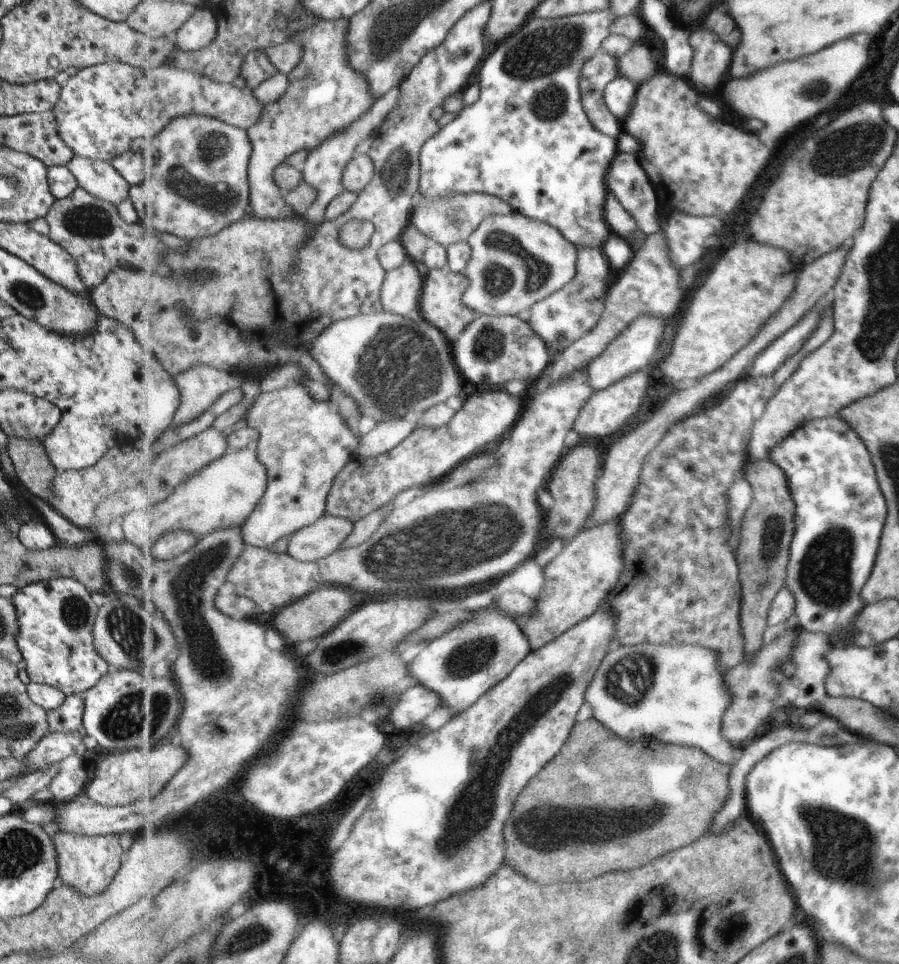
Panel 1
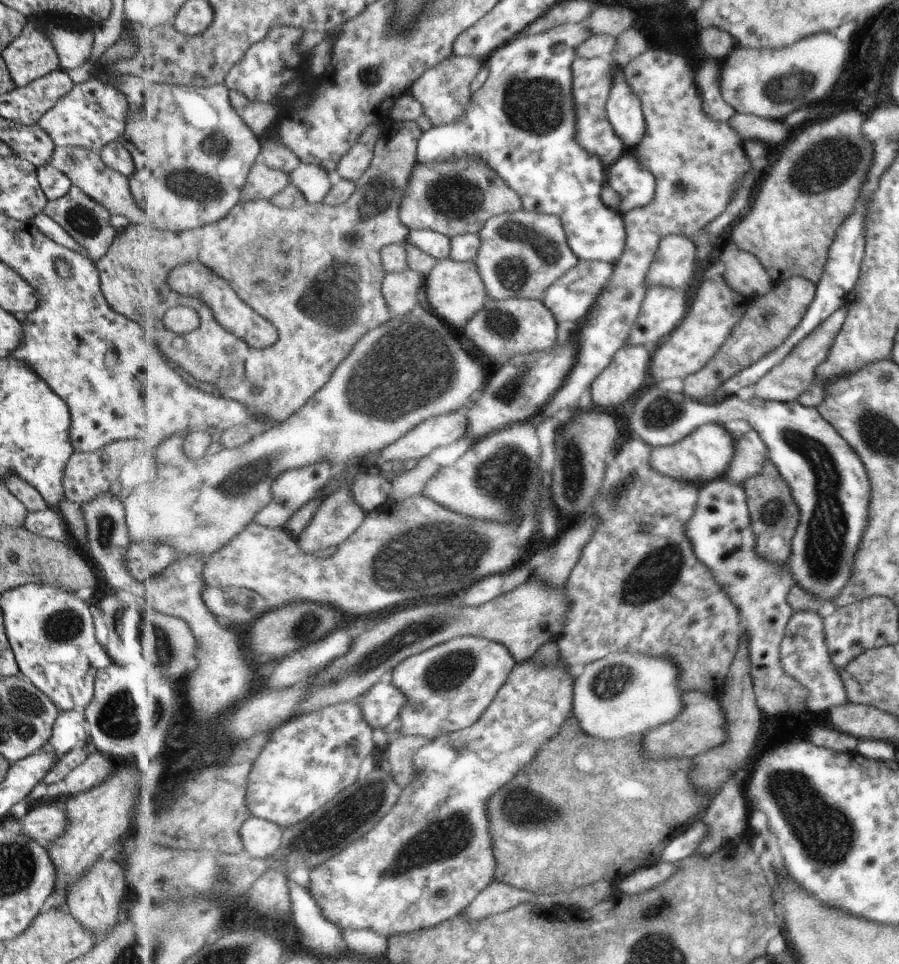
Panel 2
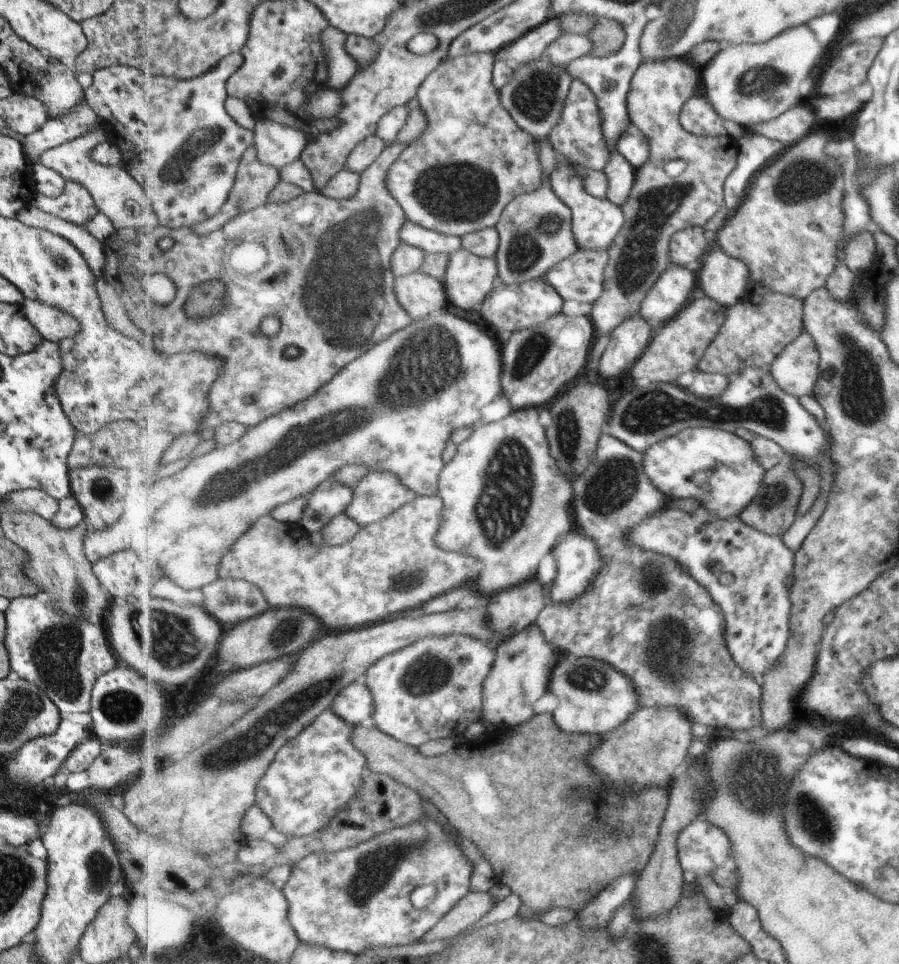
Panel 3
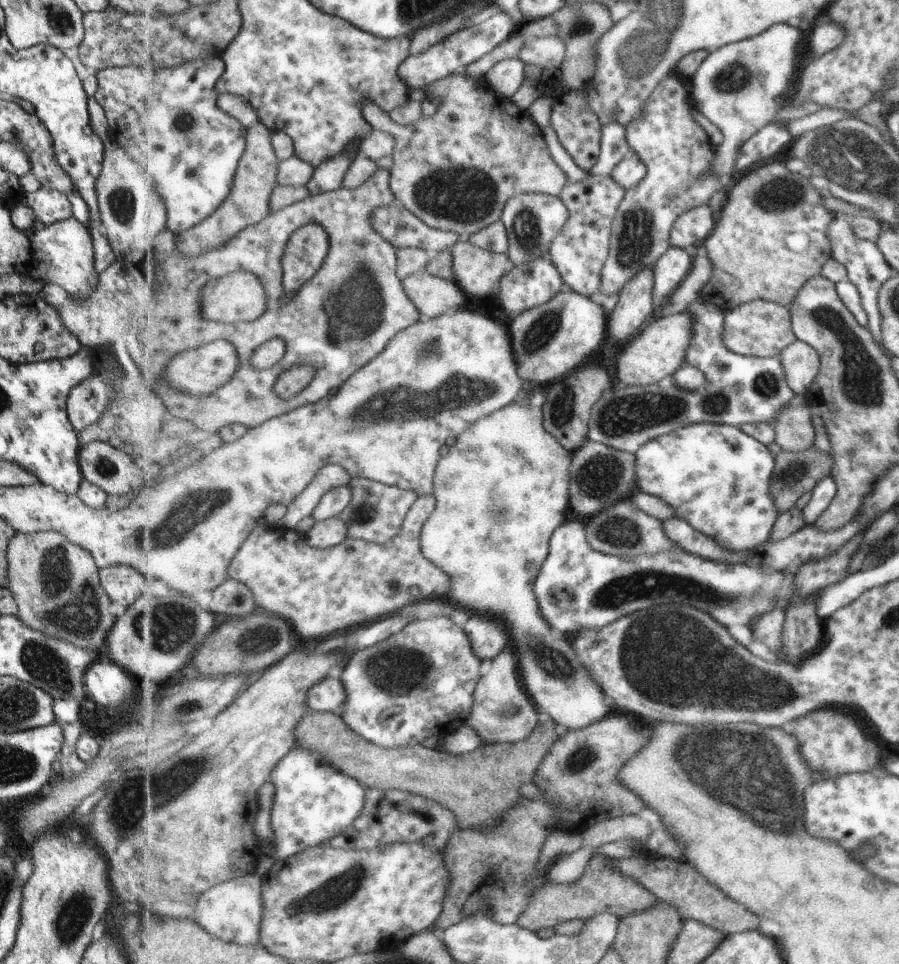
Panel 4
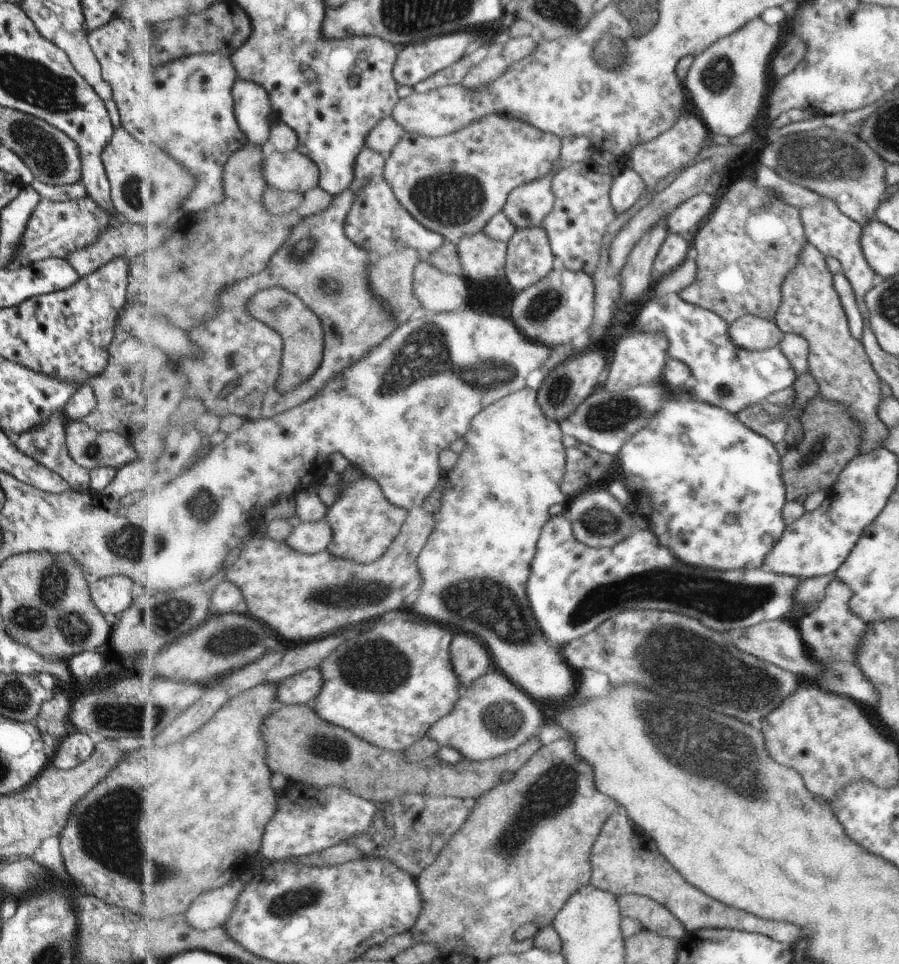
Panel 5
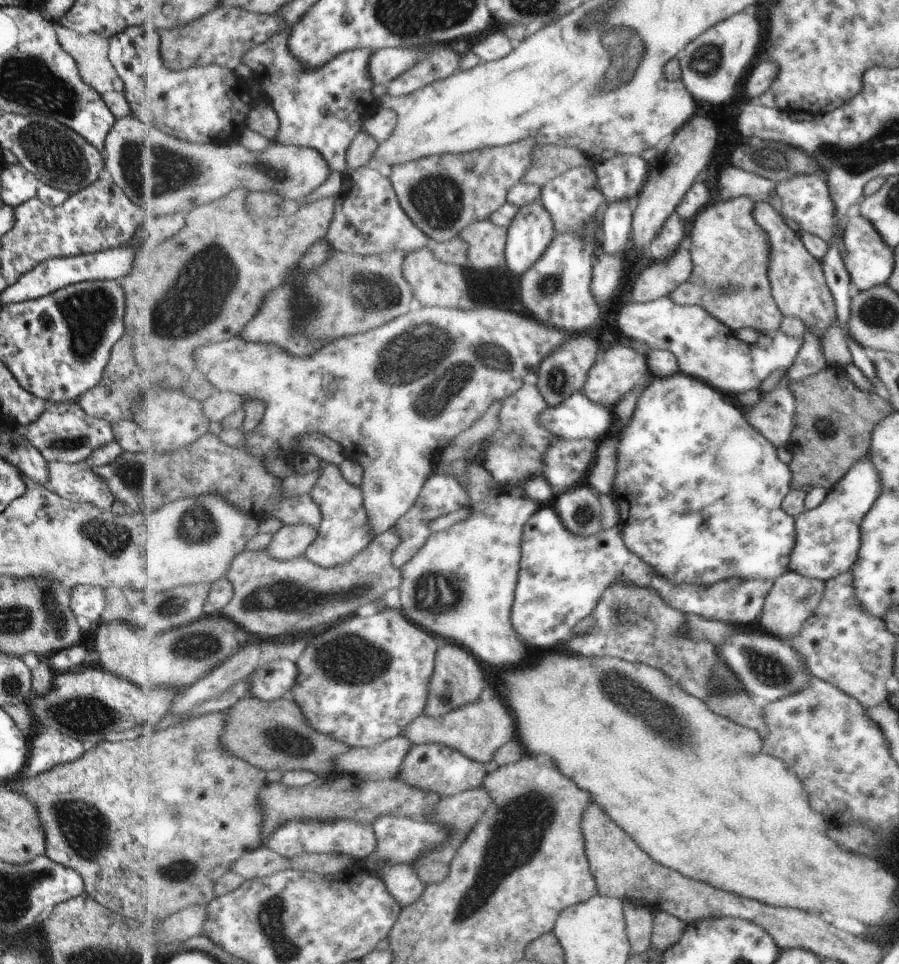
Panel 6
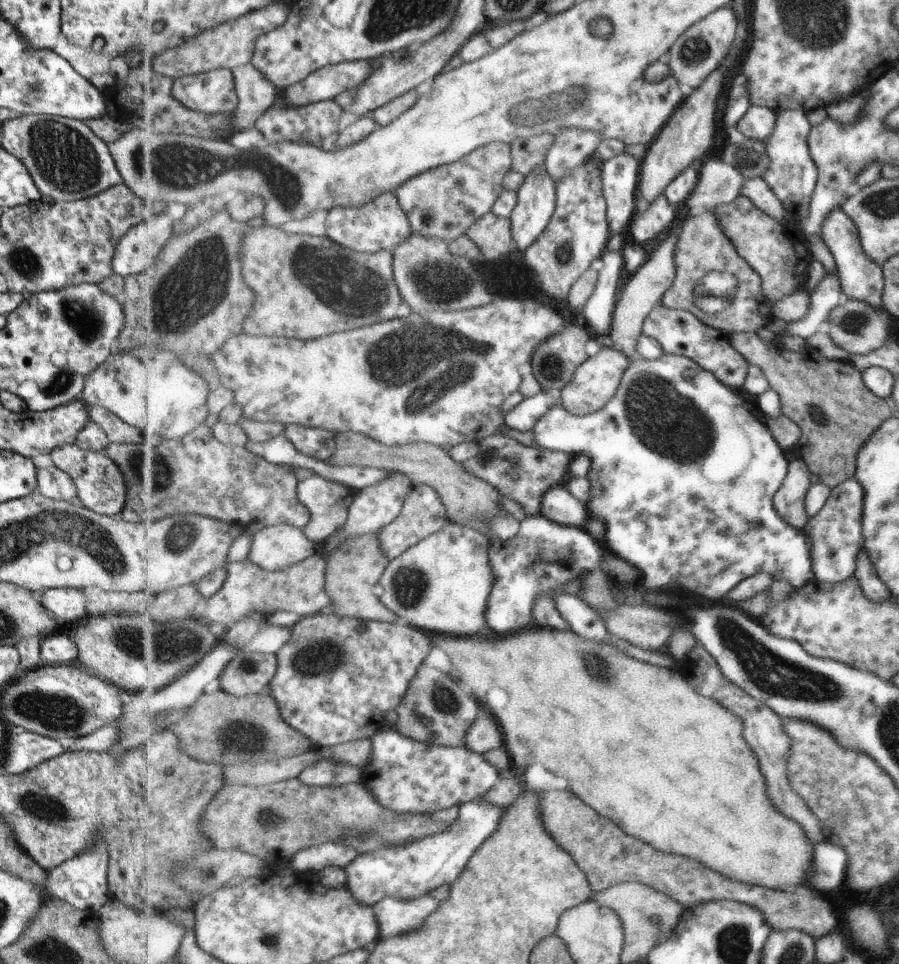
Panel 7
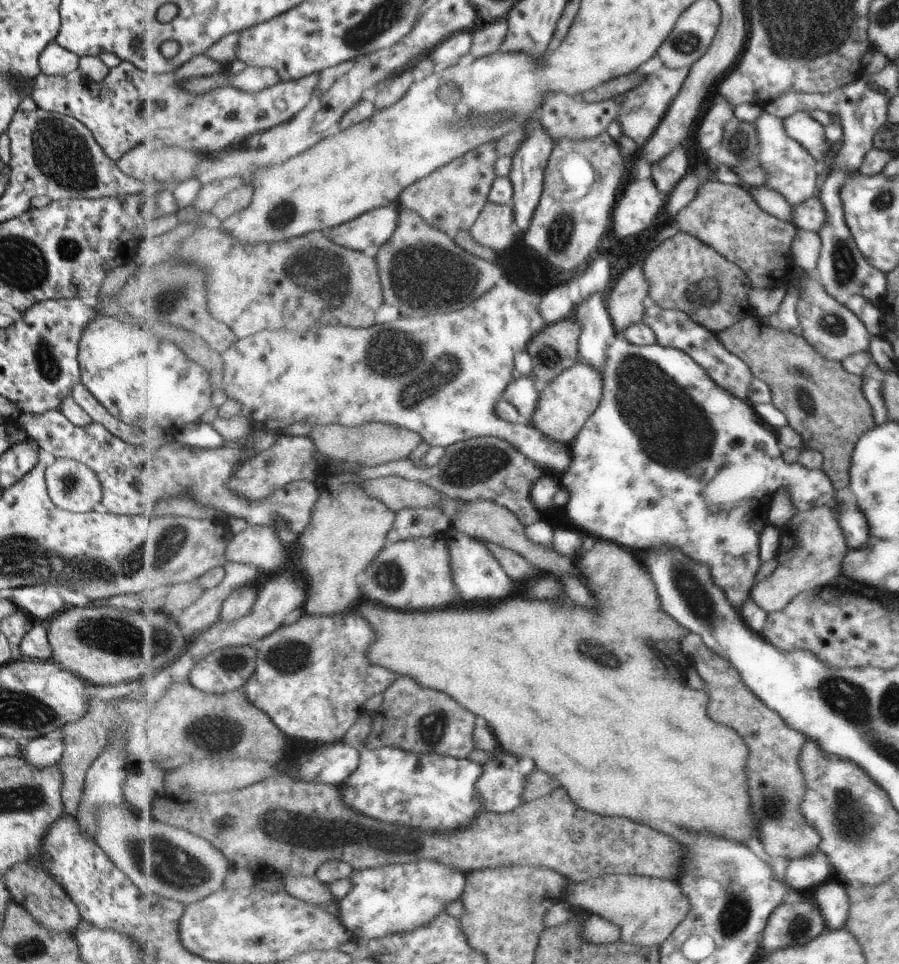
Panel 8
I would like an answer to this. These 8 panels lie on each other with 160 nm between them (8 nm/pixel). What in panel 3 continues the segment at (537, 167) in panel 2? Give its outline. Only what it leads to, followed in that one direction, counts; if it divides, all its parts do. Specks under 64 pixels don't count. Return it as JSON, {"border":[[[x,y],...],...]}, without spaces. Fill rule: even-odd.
{"border":[[[543,56],[533,64],[515,67],[513,80],[507,86],[499,88],[497,94],[503,108],[513,116],[517,126],[529,132],[538,146],[538,143],[544,139],[552,143],[553,126],[561,118],[573,81],[572,76],[563,67],[557,67],[547,56]],[[553,144],[551,147],[556,154],[556,163],[554,170],[548,176],[548,184],[556,192],[559,200],[562,200],[573,212],[574,233],[578,246],[584,249],[607,249],[610,252],[614,240],[618,238],[618,234],[626,224],[623,209],[608,198],[595,198],[590,192],[587,192],[581,178],[570,168],[575,164],[557,152]]]}

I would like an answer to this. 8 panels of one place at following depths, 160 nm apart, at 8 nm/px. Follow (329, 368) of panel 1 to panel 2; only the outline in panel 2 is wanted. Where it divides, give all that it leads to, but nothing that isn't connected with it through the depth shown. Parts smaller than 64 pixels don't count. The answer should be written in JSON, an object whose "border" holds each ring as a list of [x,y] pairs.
{"border":[[[417,306],[409,315],[398,318],[393,317],[383,326],[370,330],[358,342],[354,350],[342,360],[337,370],[334,372],[334,375],[331,377],[330,382],[322,389],[319,389],[300,411],[297,411],[295,415],[290,416],[287,420],[251,438],[251,440],[244,445],[233,447],[232,449],[226,447],[215,448],[212,452],[209,452],[209,454],[200,459],[187,457],[184,452],[173,454],[173,456],[167,454],[167,458],[161,460],[159,463],[159,476],[158,483],[156,484],[155,500],[133,499],[131,501],[133,506],[131,506],[131,512],[127,512],[127,521],[125,522],[127,536],[129,540],[135,541],[136,543],[149,540],[149,542],[153,544],[157,541],[169,544],[174,548],[175,553],[178,554],[178,558],[175,562],[181,560],[183,557],[187,559],[191,559],[192,557],[210,557],[235,540],[239,534],[245,531],[246,528],[254,522],[256,514],[259,511],[263,510],[268,504],[274,502],[274,482],[287,471],[293,471],[294,469],[321,463],[329,463],[336,469],[341,468],[341,466],[350,461],[360,462],[361,464],[375,463],[385,447],[389,447],[393,443],[397,443],[398,440],[402,439],[405,435],[411,434],[414,428],[417,428],[421,423],[425,423],[427,419],[433,419],[439,415],[446,415],[459,411],[469,411],[478,403],[477,401],[479,401],[480,397],[484,394],[487,382],[489,382],[487,368],[483,366],[483,362],[481,362],[479,358],[475,358],[469,350],[465,350],[465,346],[463,346],[459,334],[451,328],[451,325],[448,325],[437,313],[433,314],[431,310],[425,310],[425,308]]]}

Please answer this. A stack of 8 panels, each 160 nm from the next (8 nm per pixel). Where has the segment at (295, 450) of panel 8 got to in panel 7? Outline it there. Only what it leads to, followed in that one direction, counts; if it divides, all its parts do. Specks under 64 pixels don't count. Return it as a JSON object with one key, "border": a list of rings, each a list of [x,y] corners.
{"border":[[[199,425],[191,434],[185,435],[180,439],[167,439],[164,438],[163,442],[159,445],[151,443],[146,445],[145,443],[131,444],[131,443],[110,443],[104,450],[105,454],[117,463],[121,474],[123,475],[126,484],[126,499],[122,511],[120,512],[120,518],[129,522],[139,521],[160,521],[166,517],[172,517],[180,515],[181,513],[191,513],[192,515],[201,515],[208,517],[209,519],[222,520],[224,523],[237,523],[244,527],[252,522],[266,525],[278,525],[281,523],[289,523],[295,525],[297,528],[305,529],[309,524],[311,515],[307,506],[305,506],[298,497],[298,484],[300,483],[301,470],[295,469],[284,463],[272,463],[262,456],[254,455],[249,449],[243,447],[234,447],[233,445],[222,443],[212,431],[212,428],[206,425]]]}

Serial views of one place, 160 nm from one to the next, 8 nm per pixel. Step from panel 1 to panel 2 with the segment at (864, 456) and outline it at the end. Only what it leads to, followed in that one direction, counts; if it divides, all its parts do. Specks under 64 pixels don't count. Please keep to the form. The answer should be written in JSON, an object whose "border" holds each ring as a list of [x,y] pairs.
{"border":[[[653,386],[645,390],[645,394],[632,404],[633,410],[629,414],[629,430],[625,432],[633,437],[643,439],[651,448],[675,444],[685,436],[693,434],[703,424],[733,424],[733,426],[752,427],[768,444],[769,460],[782,472],[793,490],[794,499],[798,502],[801,520],[798,530],[792,540],[793,551],[789,558],[790,570],[799,585],[805,590],[811,589],[811,594],[822,604],[829,601],[841,590],[848,579],[852,556],[859,537],[865,528],[867,520],[867,503],[869,498],[869,483],[863,465],[858,456],[849,448],[849,445],[839,436],[835,429],[818,413],[817,408],[808,407],[801,401],[781,402],[773,399],[764,399],[759,395],[748,400],[741,396],[729,395],[718,397],[709,404],[698,398],[687,397],[682,393],[667,391],[661,386]]]}

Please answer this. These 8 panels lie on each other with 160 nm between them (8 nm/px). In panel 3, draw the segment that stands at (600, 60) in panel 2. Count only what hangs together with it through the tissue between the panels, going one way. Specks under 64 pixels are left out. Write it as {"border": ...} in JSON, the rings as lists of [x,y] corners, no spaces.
{"border":[[[579,79],[572,82],[561,118],[553,126],[551,141],[555,150],[575,165],[583,165],[601,172],[609,163],[610,147],[602,129],[602,116],[597,97],[591,87]]]}

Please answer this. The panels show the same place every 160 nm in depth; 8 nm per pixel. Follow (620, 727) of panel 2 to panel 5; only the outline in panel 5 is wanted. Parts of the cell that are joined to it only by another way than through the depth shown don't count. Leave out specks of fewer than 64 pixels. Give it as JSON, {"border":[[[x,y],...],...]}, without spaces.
{"border":[[[529,387],[522,388],[516,393],[511,393],[509,396],[494,402],[490,407],[481,411],[472,421],[470,432],[464,437],[467,441],[467,446],[462,450],[459,464],[447,474],[448,484],[442,498],[443,504],[440,513],[435,516],[437,526],[435,532],[430,536],[425,547],[418,556],[418,567],[423,579],[422,587],[420,588],[420,595],[415,601],[414,607],[410,610],[413,616],[419,616],[427,620],[435,620],[435,622],[443,622],[443,625],[453,624],[465,632],[477,634],[491,650],[493,660],[497,662],[497,668],[501,668],[505,674],[517,685],[520,689],[525,690],[527,694],[531,694],[537,702],[549,702],[549,700],[567,700],[575,694],[575,678],[569,666],[567,666],[567,659],[565,657],[566,646],[557,643],[550,643],[545,638],[544,634],[539,632],[537,622],[533,618],[529,600],[527,600],[527,580],[530,580],[532,564],[534,562],[535,553],[538,550],[539,536],[543,526],[549,522],[551,516],[551,508],[555,504],[565,504],[567,502],[566,494],[561,492],[559,484],[563,480],[565,474],[565,466],[568,463],[568,454],[566,453],[566,445],[564,444],[565,434],[562,432],[560,424],[553,419],[550,419],[542,405],[538,401],[538,391]]]}

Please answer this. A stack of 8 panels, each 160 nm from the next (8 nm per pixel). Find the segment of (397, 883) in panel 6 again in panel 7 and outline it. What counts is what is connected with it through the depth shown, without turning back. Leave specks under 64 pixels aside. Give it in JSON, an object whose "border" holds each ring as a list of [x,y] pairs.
{"border":[[[430,894],[414,901],[387,897],[374,906],[375,914],[378,916],[379,940],[418,931],[441,903]]]}

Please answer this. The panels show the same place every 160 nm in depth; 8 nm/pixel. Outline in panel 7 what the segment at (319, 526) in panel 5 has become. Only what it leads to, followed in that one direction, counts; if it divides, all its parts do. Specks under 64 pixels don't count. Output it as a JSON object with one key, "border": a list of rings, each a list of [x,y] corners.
{"border":[[[289,523],[266,525],[252,535],[251,540],[247,558],[268,571],[282,571],[291,568],[318,552],[317,544],[306,535],[304,529]]]}

